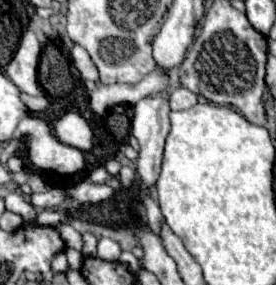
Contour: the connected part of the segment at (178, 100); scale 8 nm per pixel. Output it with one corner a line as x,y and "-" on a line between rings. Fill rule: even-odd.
179,86
177,90
171,92
169,102
171,102
171,110
185,110
185,108
191,108
197,104
197,96
191,90

